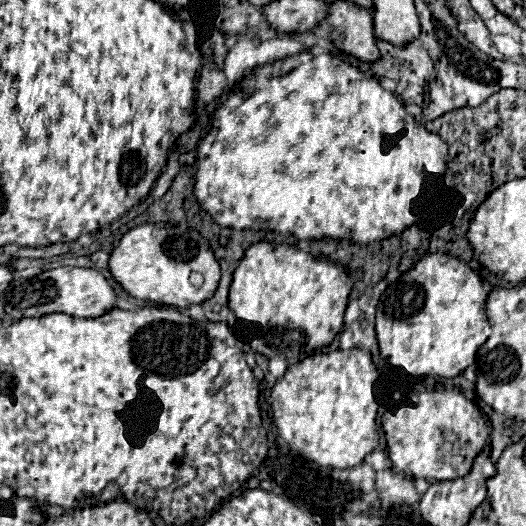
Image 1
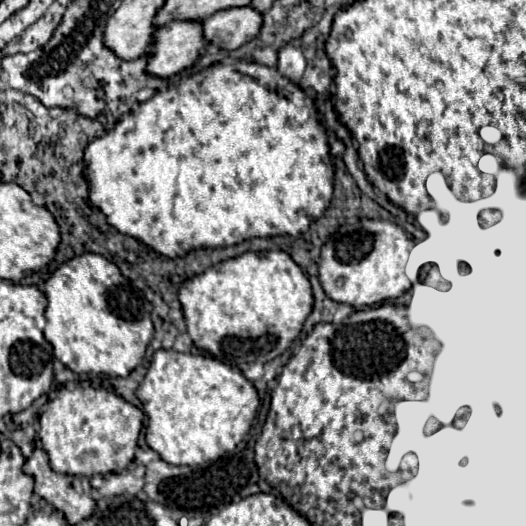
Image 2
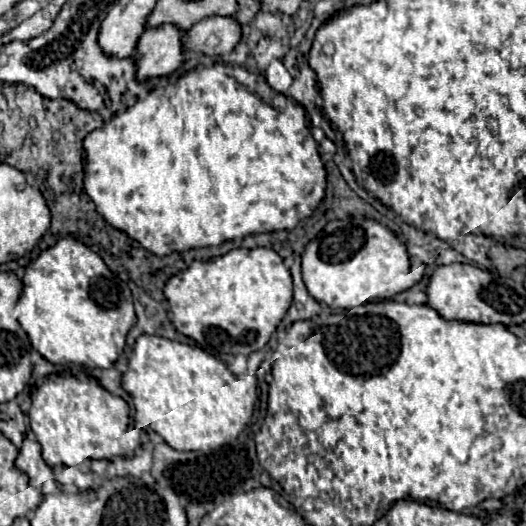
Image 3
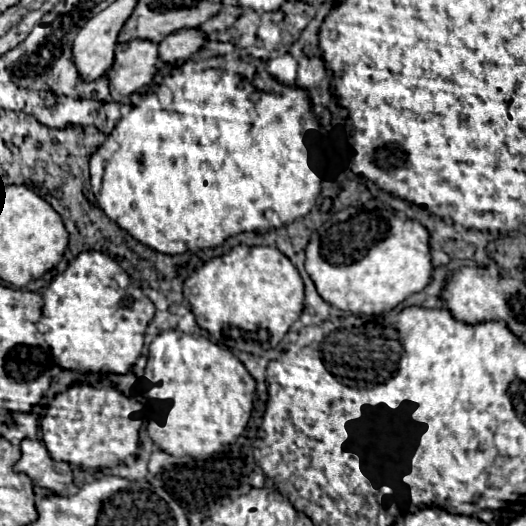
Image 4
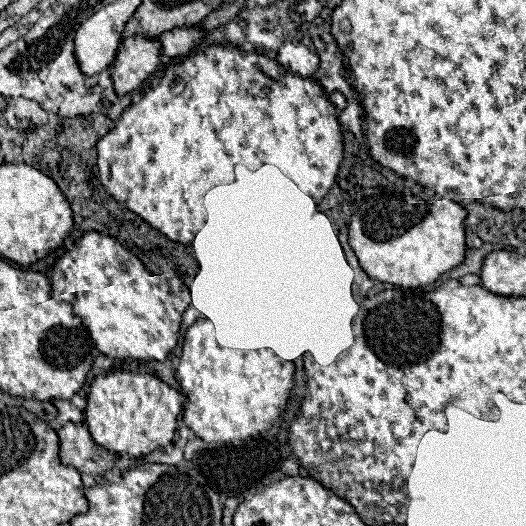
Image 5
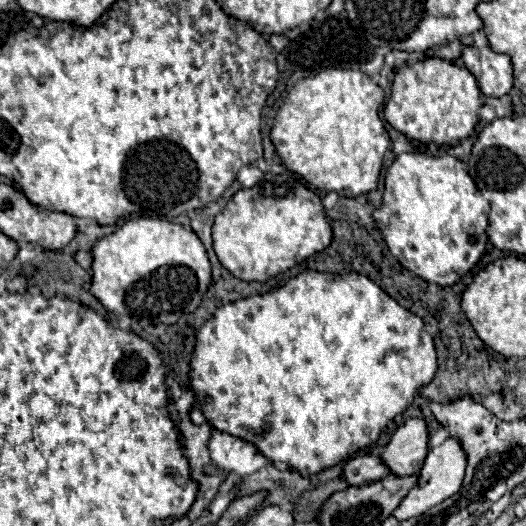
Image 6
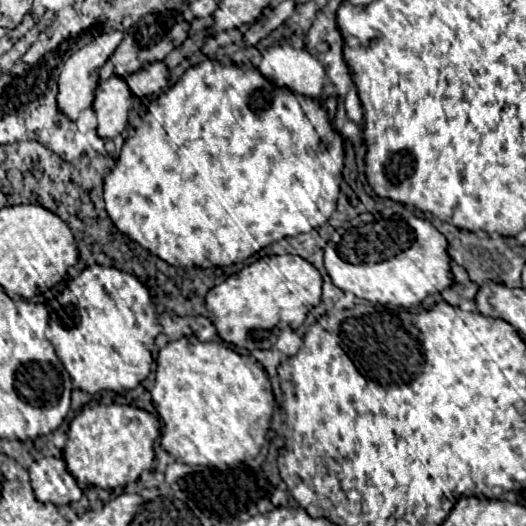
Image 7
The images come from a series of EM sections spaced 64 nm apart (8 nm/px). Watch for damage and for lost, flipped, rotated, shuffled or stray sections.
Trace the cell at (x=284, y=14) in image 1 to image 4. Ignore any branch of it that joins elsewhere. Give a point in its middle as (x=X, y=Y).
(x=178, y=47)

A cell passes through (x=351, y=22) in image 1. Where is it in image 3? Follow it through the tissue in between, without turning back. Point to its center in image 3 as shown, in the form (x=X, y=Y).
(x=160, y=50)

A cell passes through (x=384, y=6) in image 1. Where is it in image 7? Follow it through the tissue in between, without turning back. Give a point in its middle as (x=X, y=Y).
(x=81, y=75)

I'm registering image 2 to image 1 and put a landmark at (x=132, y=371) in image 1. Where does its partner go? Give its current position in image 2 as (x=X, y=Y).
(x=402, y=370)

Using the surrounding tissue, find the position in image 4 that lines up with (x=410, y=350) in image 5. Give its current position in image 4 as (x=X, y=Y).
(x=369, y=374)

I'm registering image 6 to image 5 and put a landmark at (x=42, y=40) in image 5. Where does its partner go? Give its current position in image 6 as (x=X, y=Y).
(x=488, y=480)

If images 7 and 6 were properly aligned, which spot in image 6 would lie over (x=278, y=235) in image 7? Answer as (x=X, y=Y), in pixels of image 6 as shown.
(x=253, y=302)

